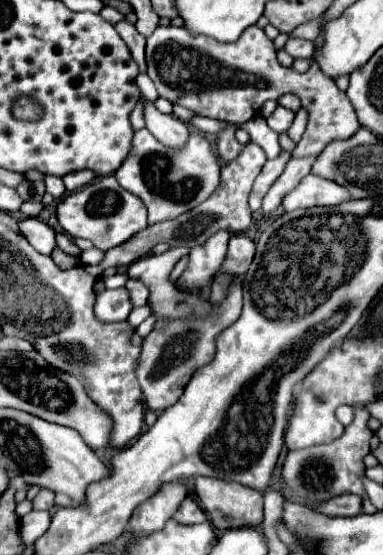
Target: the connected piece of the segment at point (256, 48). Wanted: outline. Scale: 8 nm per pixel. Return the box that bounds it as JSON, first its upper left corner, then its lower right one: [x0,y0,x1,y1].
[147,26,361,162]

